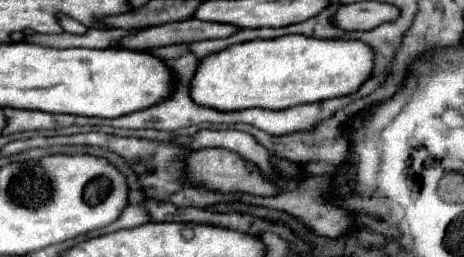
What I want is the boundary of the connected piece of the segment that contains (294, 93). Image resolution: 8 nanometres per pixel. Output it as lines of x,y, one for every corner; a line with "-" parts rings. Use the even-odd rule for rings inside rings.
289,34
273,40
235,44
203,58
191,82
191,98
201,106
223,112
243,108
285,110
299,104
349,96
371,74
373,50
361,40
323,40

